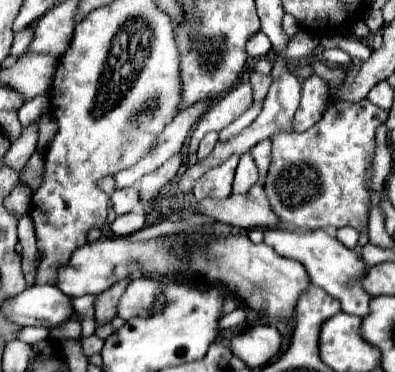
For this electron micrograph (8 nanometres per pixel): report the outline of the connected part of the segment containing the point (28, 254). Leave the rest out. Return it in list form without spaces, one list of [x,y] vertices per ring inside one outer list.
[[[29,211],[19,219],[19,243],[23,245],[23,271],[25,271],[25,279],[27,285],[33,285],[33,277],[35,277],[35,269],[31,265],[33,253],[37,251],[35,247],[35,231],[33,231],[33,221]]]

